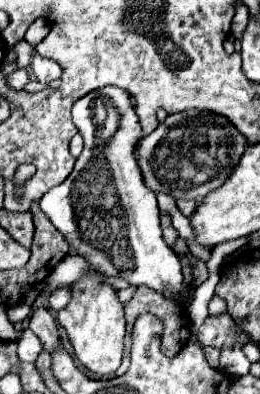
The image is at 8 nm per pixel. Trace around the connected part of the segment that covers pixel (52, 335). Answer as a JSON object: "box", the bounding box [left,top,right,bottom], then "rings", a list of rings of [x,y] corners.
{"box":[29,308,59,352],"rings":[[[35,308],[29,318],[29,328],[39,336],[43,348],[51,352],[59,344],[59,330],[55,318],[47,308]]]}

